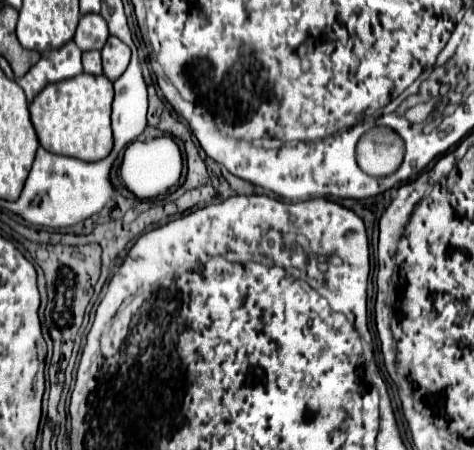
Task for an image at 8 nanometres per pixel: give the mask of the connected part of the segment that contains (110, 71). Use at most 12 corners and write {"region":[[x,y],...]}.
{"region":[[108,37],[102,49],[104,75],[116,81],[128,67],[130,47]]}

